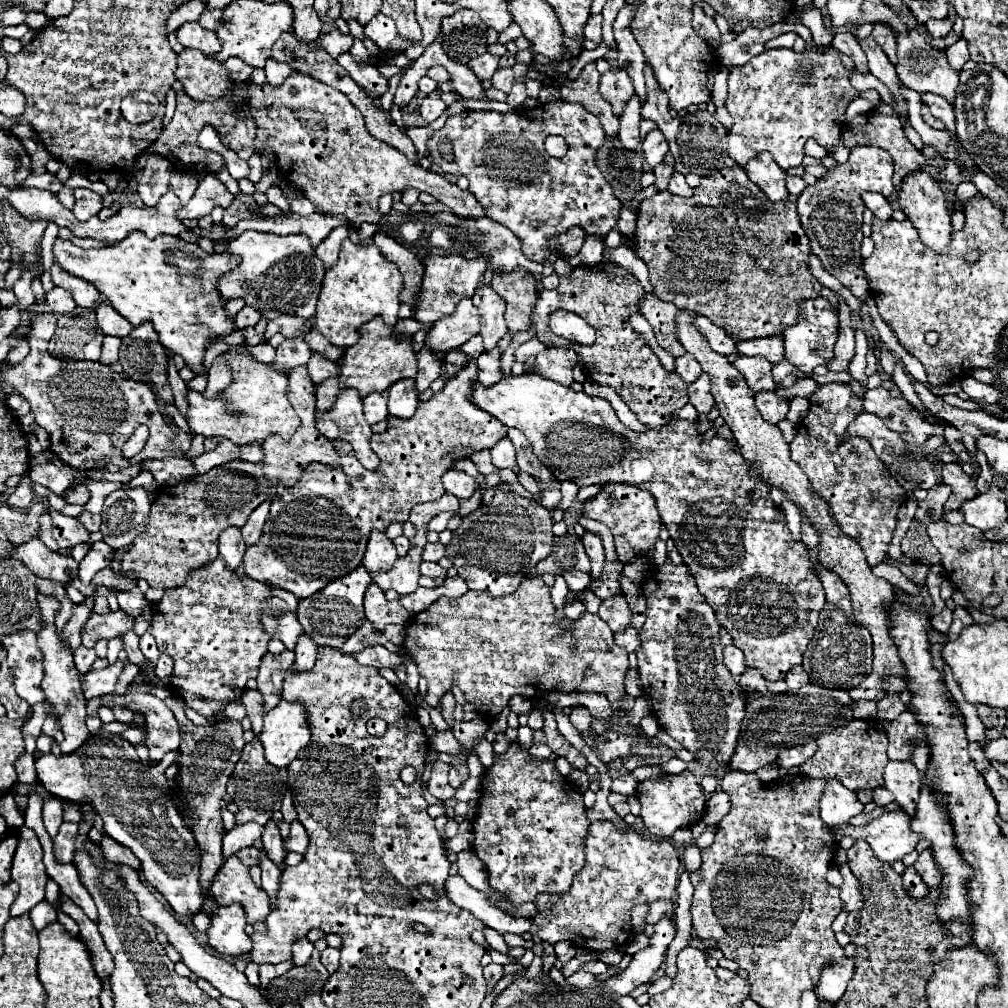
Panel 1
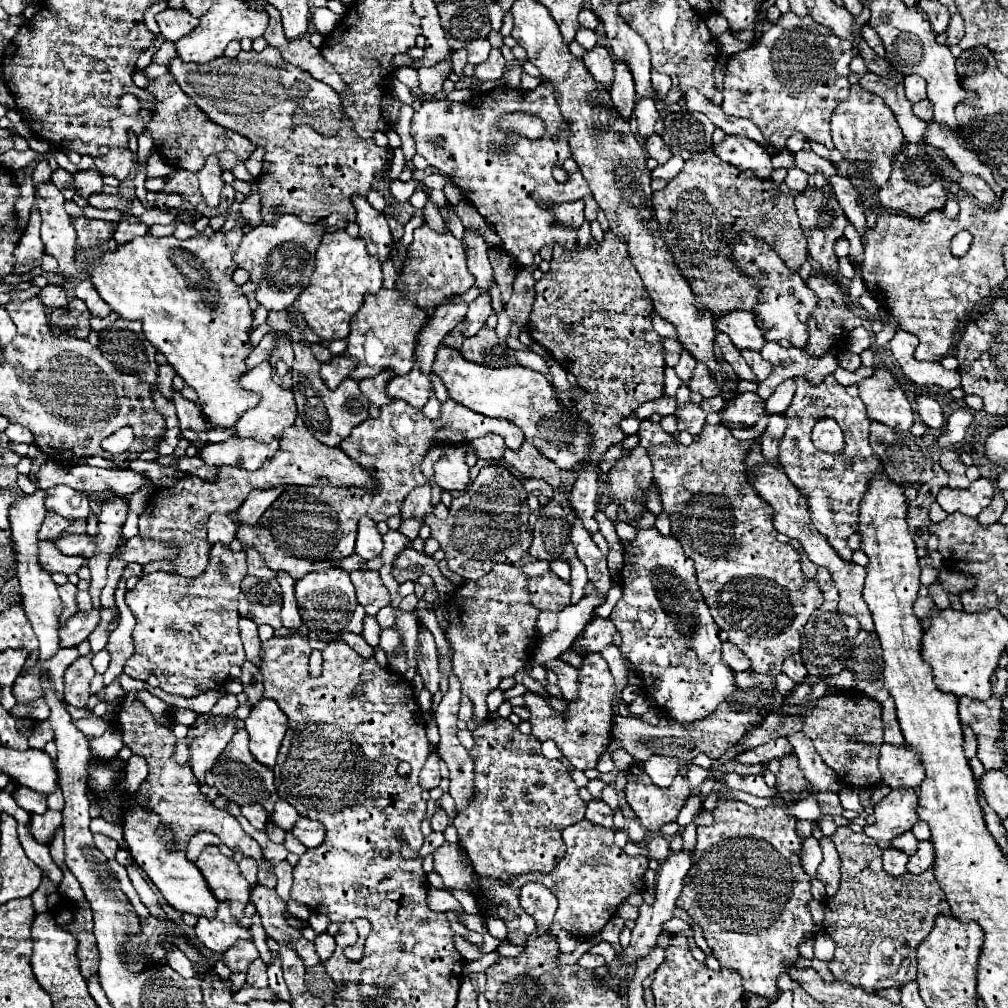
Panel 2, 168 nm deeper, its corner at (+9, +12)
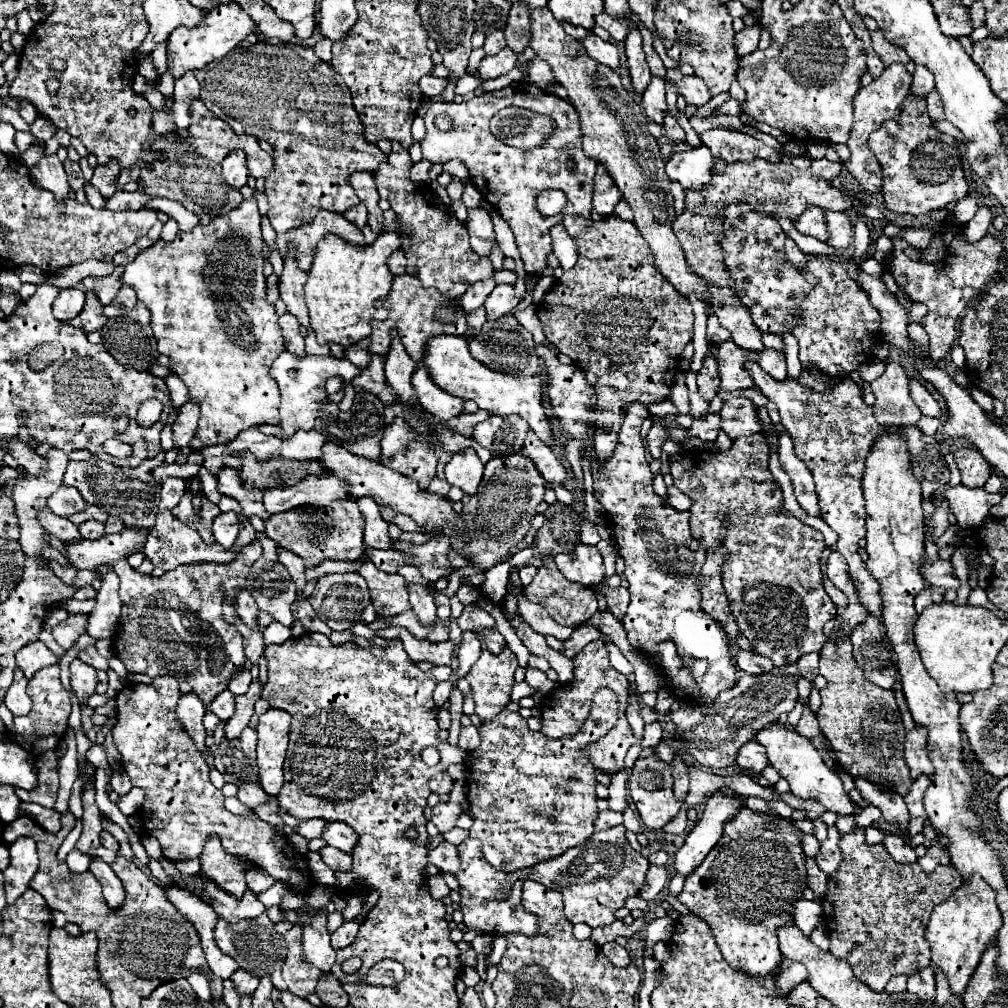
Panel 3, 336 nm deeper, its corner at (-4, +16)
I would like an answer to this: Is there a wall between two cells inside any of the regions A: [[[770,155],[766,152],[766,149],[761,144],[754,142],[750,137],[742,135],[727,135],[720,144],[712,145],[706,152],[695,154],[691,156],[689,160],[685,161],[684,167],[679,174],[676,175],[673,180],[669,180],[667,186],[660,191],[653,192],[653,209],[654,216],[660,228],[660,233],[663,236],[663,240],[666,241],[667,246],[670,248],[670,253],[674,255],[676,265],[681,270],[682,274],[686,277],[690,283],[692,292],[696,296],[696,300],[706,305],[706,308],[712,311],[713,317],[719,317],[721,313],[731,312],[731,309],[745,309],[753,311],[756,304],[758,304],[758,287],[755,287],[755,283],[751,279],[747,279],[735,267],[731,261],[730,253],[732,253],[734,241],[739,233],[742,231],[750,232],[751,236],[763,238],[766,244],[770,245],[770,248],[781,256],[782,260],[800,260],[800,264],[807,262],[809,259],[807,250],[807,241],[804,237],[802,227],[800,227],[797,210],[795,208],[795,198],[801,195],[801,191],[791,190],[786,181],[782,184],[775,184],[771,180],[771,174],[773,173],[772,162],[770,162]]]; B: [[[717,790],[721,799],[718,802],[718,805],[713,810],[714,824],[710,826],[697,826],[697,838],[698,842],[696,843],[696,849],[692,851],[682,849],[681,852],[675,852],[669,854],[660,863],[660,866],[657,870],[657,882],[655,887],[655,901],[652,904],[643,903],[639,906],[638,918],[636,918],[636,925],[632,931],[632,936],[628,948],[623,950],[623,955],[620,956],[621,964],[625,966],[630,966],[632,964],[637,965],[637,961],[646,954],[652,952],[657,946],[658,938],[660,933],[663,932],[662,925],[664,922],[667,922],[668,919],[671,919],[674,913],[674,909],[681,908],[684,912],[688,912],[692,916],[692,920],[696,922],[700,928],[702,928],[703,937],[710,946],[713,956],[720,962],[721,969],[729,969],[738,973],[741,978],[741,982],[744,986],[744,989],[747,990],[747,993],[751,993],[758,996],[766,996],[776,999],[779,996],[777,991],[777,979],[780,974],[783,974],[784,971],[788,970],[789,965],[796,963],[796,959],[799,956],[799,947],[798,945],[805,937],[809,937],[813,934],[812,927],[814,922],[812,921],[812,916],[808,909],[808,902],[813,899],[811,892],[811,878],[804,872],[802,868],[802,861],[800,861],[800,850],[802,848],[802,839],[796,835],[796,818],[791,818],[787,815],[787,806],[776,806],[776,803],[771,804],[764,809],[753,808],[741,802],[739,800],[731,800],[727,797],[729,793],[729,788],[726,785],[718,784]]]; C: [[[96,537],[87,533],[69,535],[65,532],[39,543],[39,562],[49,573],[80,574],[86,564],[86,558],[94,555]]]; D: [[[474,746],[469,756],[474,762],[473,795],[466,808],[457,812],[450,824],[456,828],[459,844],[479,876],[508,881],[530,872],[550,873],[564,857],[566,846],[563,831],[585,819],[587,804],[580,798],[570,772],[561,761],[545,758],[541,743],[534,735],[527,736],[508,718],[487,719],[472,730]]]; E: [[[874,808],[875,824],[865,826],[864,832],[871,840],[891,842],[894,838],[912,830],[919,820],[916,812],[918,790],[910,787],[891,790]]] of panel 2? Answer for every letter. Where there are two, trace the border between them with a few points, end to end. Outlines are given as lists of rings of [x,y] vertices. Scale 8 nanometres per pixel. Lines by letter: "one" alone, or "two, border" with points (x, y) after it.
A: two, border (711, 147), (723, 161), (739, 169), (750, 170), (762, 179), (769, 179)
B: two, border (693, 852), (692, 863), (685, 875), (679, 896), (674, 903), (676, 906)
C: two, border (51, 540), (54, 546), (64, 555), (81, 553), (87, 557)
D: one
E: one

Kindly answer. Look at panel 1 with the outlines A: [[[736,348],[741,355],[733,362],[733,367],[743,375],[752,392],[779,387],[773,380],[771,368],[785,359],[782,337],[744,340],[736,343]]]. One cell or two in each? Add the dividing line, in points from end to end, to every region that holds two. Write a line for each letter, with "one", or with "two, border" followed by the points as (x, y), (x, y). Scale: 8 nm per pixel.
A: two, border (741, 355), (760, 354), (772, 365)

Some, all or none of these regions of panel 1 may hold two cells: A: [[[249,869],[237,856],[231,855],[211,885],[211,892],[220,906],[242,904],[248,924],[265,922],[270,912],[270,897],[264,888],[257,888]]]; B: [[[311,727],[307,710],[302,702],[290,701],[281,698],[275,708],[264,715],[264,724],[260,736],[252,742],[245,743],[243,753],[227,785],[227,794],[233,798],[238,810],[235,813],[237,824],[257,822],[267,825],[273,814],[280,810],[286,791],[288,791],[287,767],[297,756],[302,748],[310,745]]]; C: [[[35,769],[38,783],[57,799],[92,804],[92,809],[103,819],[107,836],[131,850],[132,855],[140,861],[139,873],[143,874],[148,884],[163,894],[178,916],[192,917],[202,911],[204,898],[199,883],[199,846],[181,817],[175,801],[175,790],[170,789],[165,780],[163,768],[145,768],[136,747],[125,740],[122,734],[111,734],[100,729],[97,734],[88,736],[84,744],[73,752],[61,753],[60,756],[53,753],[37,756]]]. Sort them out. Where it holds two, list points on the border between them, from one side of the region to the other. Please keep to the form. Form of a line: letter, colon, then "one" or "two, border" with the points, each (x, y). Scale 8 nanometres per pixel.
A: one
B: two, border (258, 737), (263, 748), (264, 757), (278, 767), (285, 767)
C: one

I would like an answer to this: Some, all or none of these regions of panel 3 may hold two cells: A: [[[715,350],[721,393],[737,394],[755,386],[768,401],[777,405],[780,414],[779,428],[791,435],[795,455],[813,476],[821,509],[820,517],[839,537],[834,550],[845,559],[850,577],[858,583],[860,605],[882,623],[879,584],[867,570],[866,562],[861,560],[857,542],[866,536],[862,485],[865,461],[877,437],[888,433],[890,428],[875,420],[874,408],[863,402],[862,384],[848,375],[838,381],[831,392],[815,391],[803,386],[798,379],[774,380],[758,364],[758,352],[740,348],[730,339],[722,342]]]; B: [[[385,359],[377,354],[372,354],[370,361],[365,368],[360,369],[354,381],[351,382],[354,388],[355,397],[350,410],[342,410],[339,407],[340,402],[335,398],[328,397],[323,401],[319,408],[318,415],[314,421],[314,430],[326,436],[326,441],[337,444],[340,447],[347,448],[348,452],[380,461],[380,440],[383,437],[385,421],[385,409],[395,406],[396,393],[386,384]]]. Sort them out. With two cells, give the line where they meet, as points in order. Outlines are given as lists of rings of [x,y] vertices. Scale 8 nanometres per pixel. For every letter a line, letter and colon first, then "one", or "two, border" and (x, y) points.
A: two, border (757, 361), (749, 358), (743, 364), (745, 371), (755, 385)
B: two, border (356, 392), (361, 389), (371, 391), (388, 406)

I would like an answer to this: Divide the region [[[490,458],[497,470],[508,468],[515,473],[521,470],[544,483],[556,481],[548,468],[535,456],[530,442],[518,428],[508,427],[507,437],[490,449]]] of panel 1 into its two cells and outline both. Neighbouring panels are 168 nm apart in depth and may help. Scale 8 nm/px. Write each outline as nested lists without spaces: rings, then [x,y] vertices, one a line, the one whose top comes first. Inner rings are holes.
[[[508,427],[507,437],[513,442],[516,449],[517,465],[521,471],[530,474],[532,477],[544,483],[556,481],[553,474],[549,472],[548,468],[540,462],[539,458],[533,453],[530,442],[527,441],[523,432],[518,428]]]
[[[509,437],[502,438],[490,449],[490,458],[497,470],[508,468],[515,473],[520,471],[517,465],[516,449]]]

